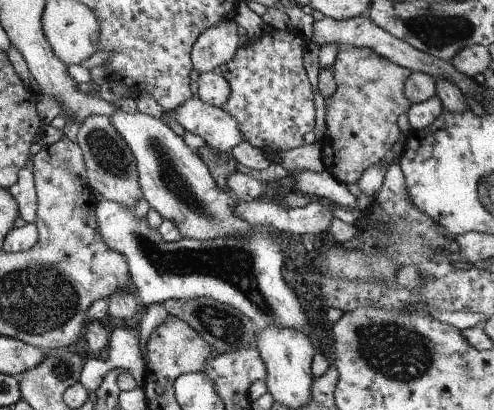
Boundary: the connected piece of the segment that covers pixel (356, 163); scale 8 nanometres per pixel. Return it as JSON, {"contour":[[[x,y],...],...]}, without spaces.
{"contour":[[[347,47],[338,52],[333,63],[333,72],[337,88],[325,99],[326,132],[324,141],[321,142],[322,163],[325,163],[326,170],[338,183],[355,186],[359,179],[362,179],[363,173],[368,168],[378,165],[398,142],[401,132],[396,120],[402,113],[406,114],[412,104],[404,95],[405,81],[412,71],[392,63],[370,48]]]}

